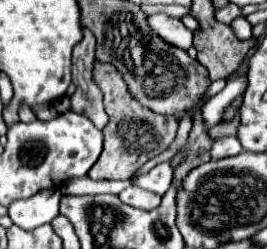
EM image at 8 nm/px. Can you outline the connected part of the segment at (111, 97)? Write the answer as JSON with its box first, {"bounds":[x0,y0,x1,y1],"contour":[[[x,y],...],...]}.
{"bounds":[89,60,179,180],"contour":[[[95,60],[93,66],[93,82],[101,88],[103,92],[103,102],[105,102],[105,112],[109,116],[109,124],[103,128],[105,136],[105,148],[101,152],[101,160],[93,166],[89,176],[93,180],[129,180],[145,162],[161,154],[171,146],[171,142],[177,136],[179,120],[171,114],[157,114],[151,108],[141,106],[133,94],[129,92],[125,80],[121,74],[111,74],[109,86],[101,86],[101,62]]]}

